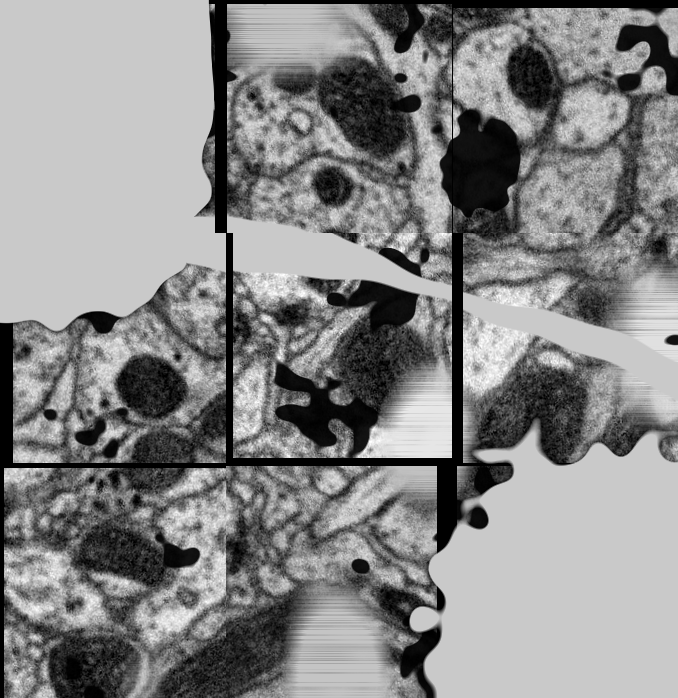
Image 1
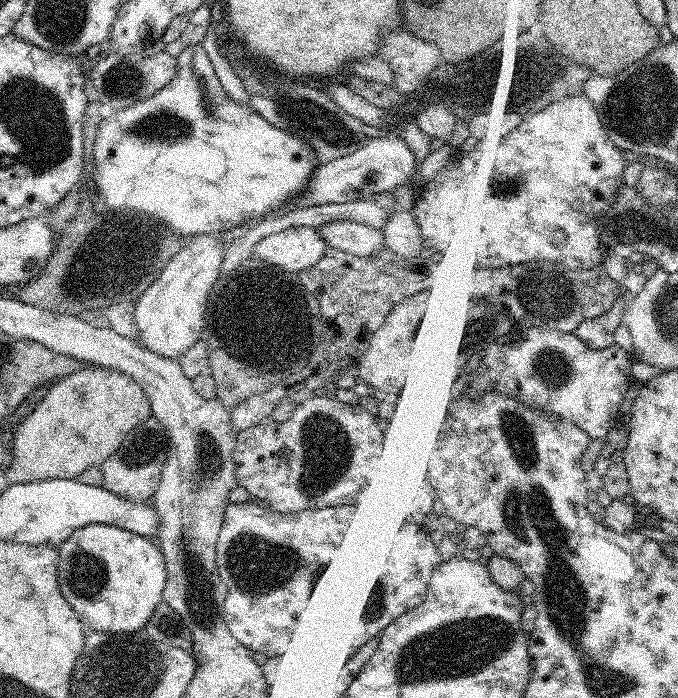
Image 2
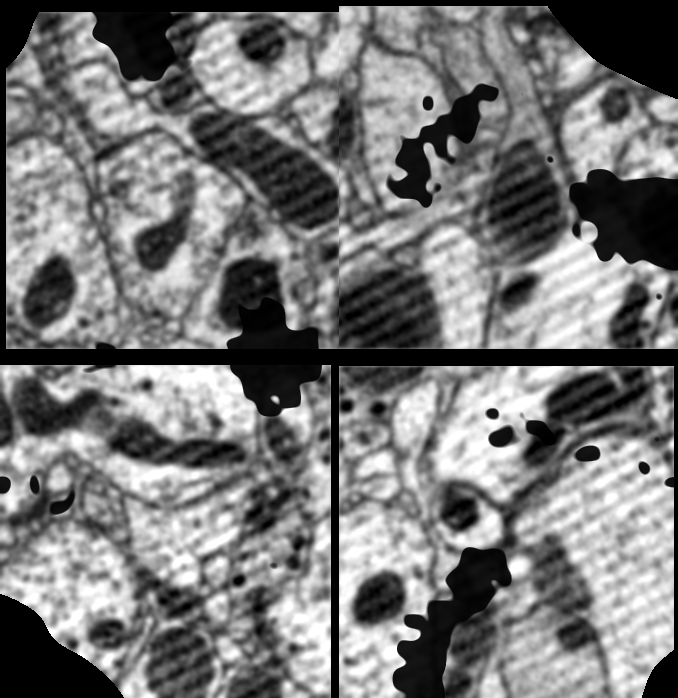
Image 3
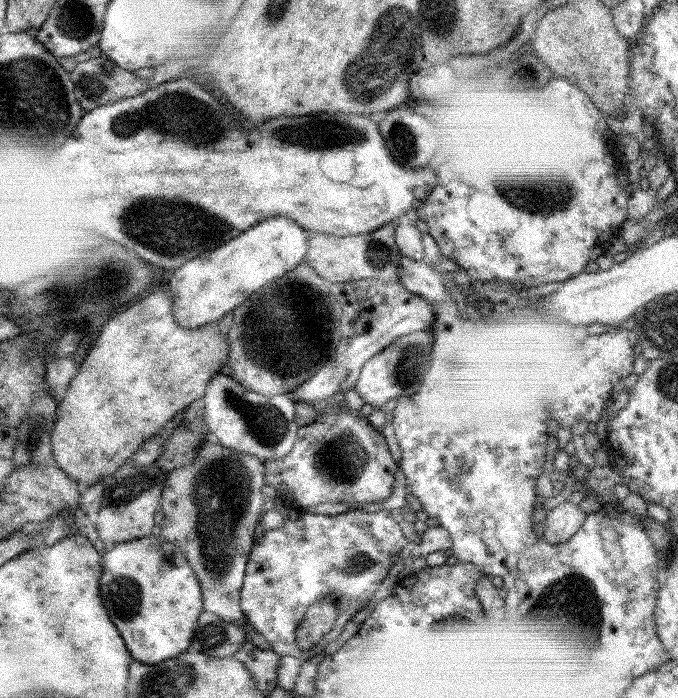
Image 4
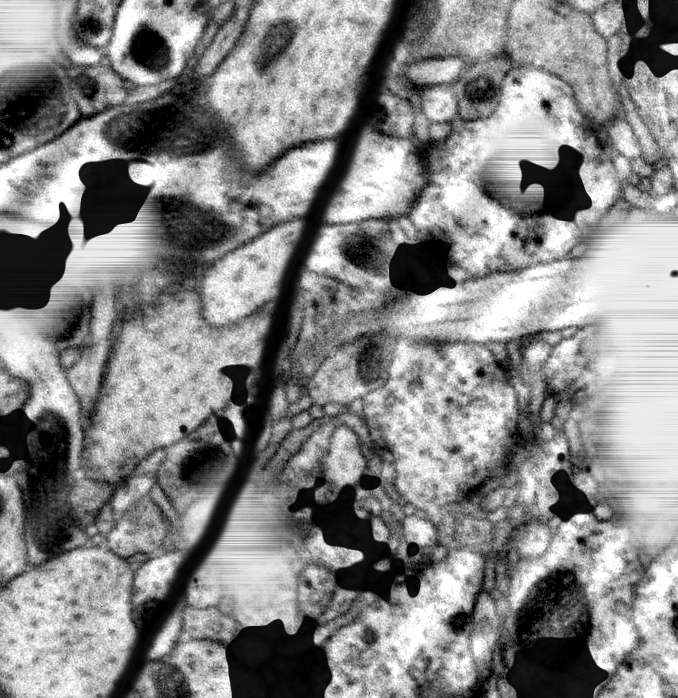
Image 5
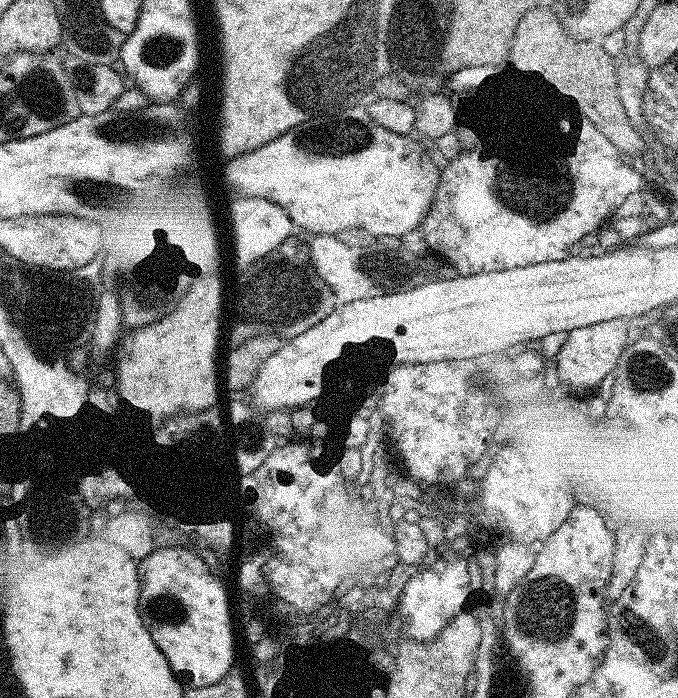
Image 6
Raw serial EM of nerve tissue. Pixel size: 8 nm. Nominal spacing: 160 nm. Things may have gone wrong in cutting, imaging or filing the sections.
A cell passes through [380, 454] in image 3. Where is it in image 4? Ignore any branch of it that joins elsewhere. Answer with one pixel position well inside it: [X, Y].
[579, 625]

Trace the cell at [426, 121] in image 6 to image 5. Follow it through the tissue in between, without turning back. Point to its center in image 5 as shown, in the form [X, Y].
[439, 103]

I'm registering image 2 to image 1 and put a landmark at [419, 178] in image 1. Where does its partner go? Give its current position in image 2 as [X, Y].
[212, 489]

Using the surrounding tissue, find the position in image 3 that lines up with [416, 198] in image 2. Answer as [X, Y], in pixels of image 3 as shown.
[412, 519]

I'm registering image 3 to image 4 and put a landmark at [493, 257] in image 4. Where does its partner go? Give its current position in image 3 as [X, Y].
[324, 544]

